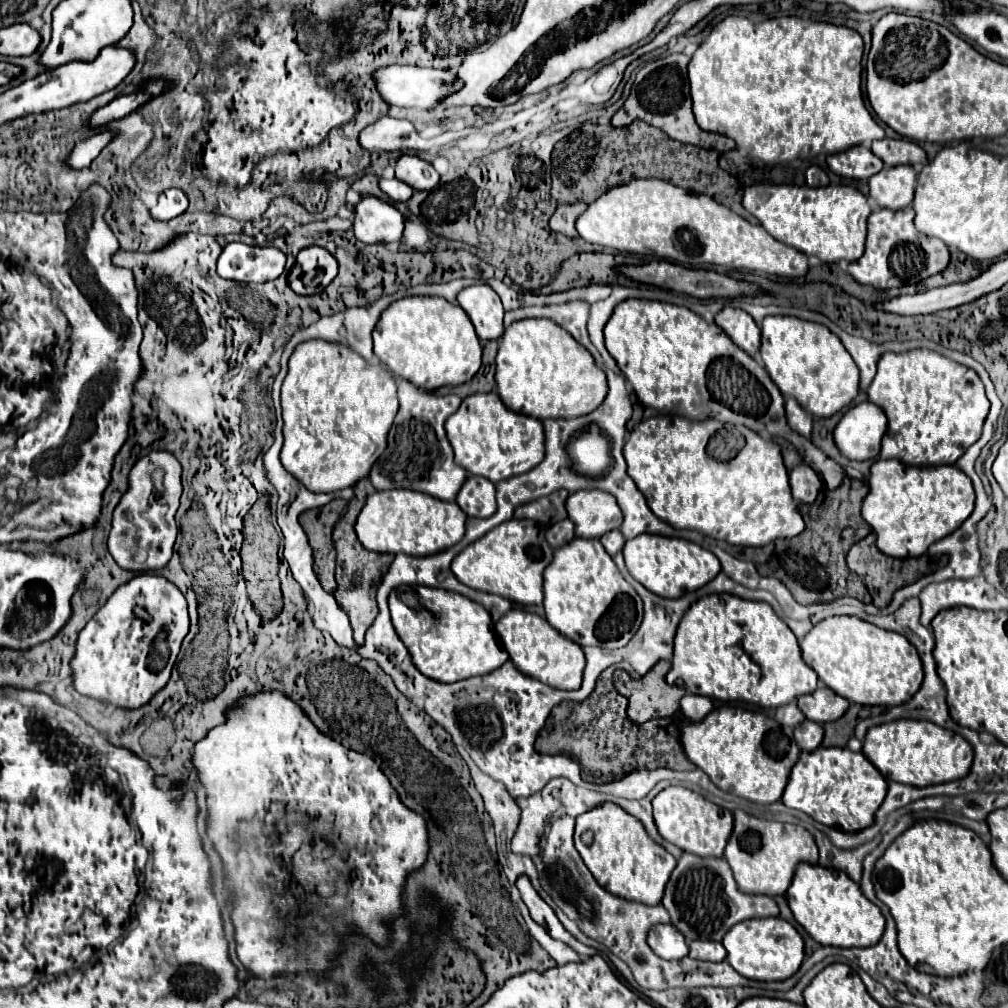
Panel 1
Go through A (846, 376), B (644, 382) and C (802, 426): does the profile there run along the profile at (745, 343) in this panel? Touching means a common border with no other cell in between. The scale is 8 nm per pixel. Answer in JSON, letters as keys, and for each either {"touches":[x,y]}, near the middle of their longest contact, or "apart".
{"A":{"touches":[760,339]},"B":{"touches":[734,342]},"C":"apart"}

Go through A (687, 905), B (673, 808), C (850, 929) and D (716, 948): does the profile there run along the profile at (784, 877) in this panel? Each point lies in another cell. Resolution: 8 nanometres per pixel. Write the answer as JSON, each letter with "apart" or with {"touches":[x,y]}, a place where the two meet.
{"A":{"touches":[737,884]},"B":{"touches":[727,840]},"C":{"touches":[794,873]},"D":"apart"}

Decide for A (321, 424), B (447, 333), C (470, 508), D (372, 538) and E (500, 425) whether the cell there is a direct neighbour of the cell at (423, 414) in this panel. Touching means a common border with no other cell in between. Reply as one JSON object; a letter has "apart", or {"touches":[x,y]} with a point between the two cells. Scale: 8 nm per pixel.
{"A":{"touches":[389,429]},"B":{"touches":[415,386]},"C":{"touches":[460,488]},"D":{"touches":[417,490]},"E":{"touches":[451,444]}}

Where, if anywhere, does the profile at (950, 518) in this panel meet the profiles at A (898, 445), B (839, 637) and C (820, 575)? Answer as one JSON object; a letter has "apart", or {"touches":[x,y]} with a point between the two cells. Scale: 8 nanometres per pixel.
{"A":{"touches":[916,466]},"B":"apart","C":{"touches":[861,507]}}

